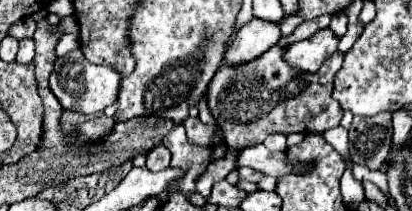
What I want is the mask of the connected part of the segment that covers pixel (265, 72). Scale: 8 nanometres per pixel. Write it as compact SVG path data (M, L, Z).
M272 47L266 51L258 61L252 61L250 65L238 65L238 69L218 69L214 79L208 85L208 107L218 123L218 127L224 133L226 145L230 149L242 149L248 145L262 143L270 133L324 133L326 129L332 129L342 119L342 107L338 101L334 101L332 95L332 81L338 69L342 67L344 55L332 55L324 65L318 69L318 73L298 73L298 69L290 69L288 65L282 65L282 53L284 49Z

